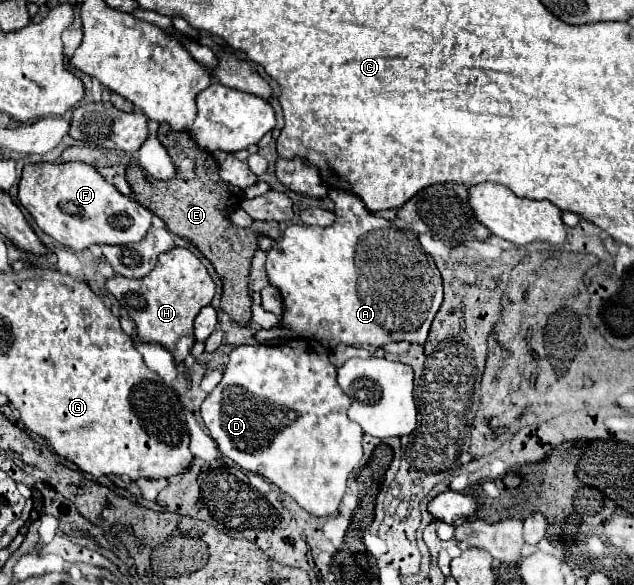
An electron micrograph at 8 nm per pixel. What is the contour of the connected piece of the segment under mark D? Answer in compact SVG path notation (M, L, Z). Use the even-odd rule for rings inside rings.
M291 339L291 341L285 341L283 345L241 345L241 347L235 347L231 351L231 361L225 369L225 375L223 375L223 381L209 393L209 397L203 401L201 405L201 417L203 417L203 423L205 427L209 429L211 437L217 441L221 453L229 459L233 459L241 469L245 471L251 471L251 473L259 473L263 475L265 479L269 479L273 485L277 485L283 493L291 495L305 511L313 513L313 515L333 515L345 495L345 489L347 489L347 477L349 473L357 467L357 463L361 461L363 457L363 447L361 447L361 441L363 441L363 431L357 423L353 423L349 417L347 417L347 409L351 405L349 397L343 393L343 389L339 387L337 383L337 369L335 365L329 361L329 355L327 355L327 349L317 343L317 341L311 341L311 339Z

